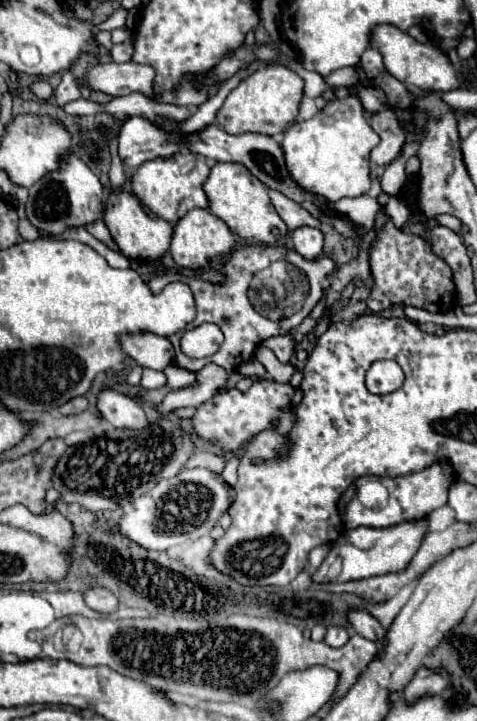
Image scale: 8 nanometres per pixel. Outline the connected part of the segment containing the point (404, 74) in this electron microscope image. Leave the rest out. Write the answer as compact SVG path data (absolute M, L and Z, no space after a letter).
M376 26L376 30L372 32L372 46L376 50L380 50L380 54L384 56L384 66L386 72L392 74L394 78L398 78L400 82L404 82L410 88L420 88L420 90L432 90L432 92L448 92L448 90L456 90L460 88L460 78L458 78L458 70L452 66L446 50L432 46L430 42L422 44L418 40L414 40L412 36L408 36L402 30L396 30L394 26Z

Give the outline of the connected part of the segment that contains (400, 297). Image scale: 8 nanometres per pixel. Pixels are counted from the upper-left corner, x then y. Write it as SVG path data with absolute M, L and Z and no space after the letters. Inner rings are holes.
M388 222L376 242L370 246L370 264L374 276L374 288L368 298L368 308L380 312L390 304L414 306L428 312L446 312L454 302L454 282L450 266L432 254L428 240L422 236L406 234L404 230Z

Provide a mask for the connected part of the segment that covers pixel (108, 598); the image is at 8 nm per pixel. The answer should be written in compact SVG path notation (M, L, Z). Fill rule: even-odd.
M100 586L88 588L82 596L84 596L84 602L86 602L92 610L98 610L98 612L112 612L112 610L116 610L116 606L118 606L116 596L114 596L110 590L100 588Z

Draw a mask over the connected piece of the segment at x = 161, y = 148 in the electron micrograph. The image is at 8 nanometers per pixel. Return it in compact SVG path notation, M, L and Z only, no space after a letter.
M132 116L120 130L118 156L126 168L138 168L146 160L166 158L178 152L180 146L176 146L176 142L172 142L164 130L156 130L156 126L152 126L152 122L146 118Z

